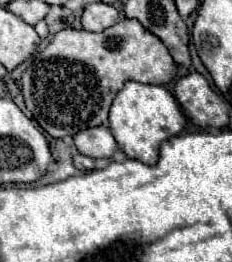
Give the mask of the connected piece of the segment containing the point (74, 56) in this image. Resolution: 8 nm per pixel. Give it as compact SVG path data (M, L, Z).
M125 18L99 34L87 30L73 30L73 28L65 28L57 32L51 44L43 52L39 52L31 62L31 66L23 72L21 92L25 98L25 106L33 114L35 122L51 138L65 138L65 136L75 136L85 128L107 124L111 102L127 80L135 80L143 84L167 84L171 82L173 74L175 74L175 62L167 52L167 48L163 46L163 42L157 36L151 36L151 32L147 32L137 20Z

